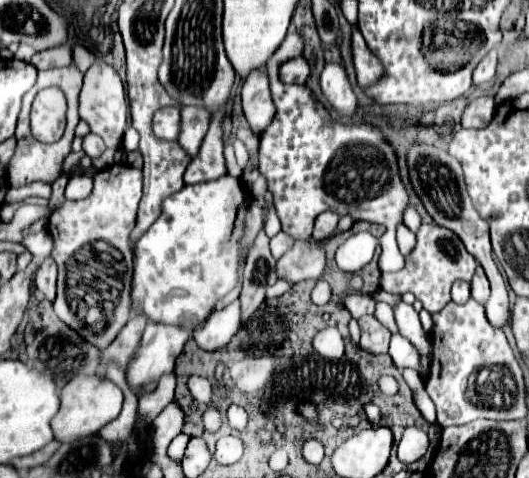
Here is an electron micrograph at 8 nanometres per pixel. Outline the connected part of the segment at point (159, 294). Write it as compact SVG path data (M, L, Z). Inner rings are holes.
M222 176L218 180L184 186L180 192L164 198L162 214L138 238L134 248L134 276L132 276L132 314L146 316L156 324L170 324L194 332L214 306L238 286L238 270L242 266L240 242L246 230L246 212L250 200L240 178Z

